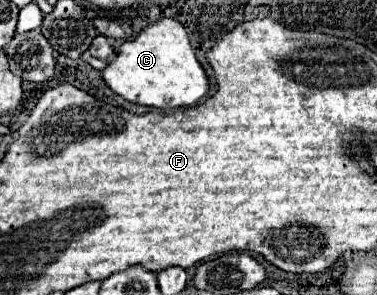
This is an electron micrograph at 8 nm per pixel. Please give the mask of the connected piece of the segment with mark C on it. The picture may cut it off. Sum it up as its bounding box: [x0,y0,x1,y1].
[102,18,210,108]

